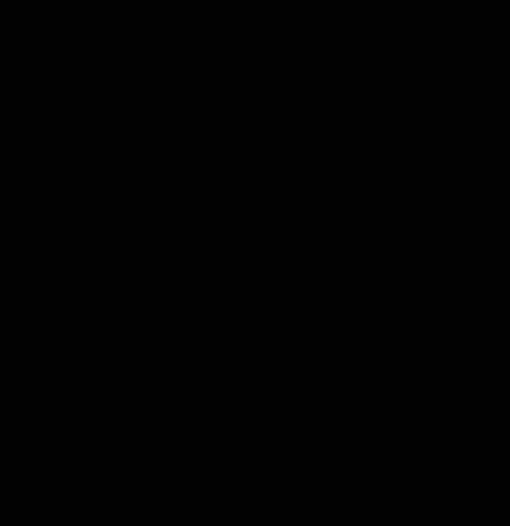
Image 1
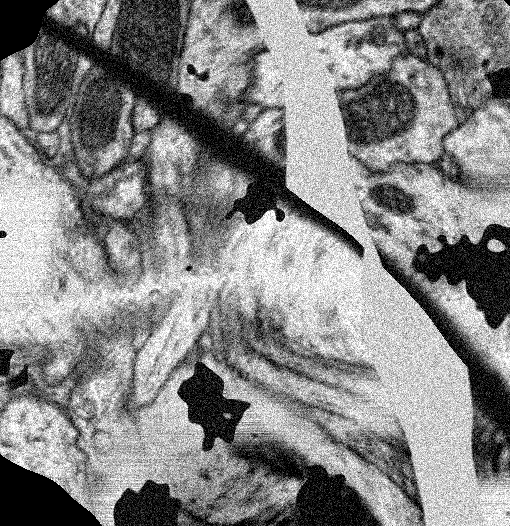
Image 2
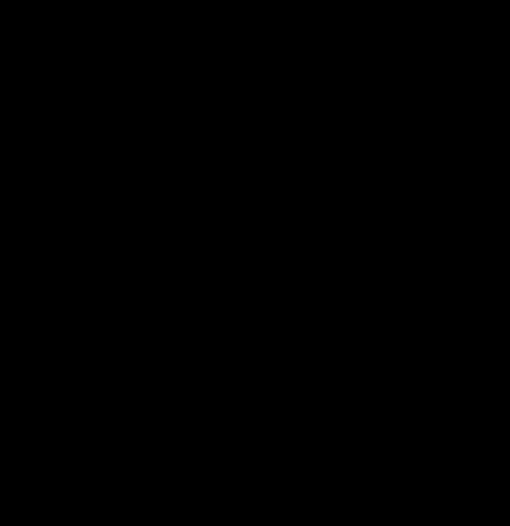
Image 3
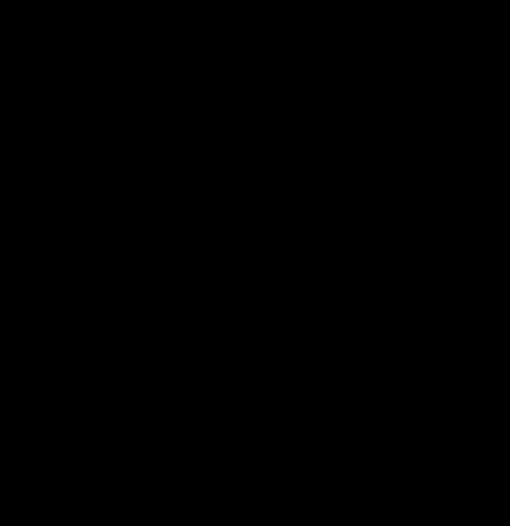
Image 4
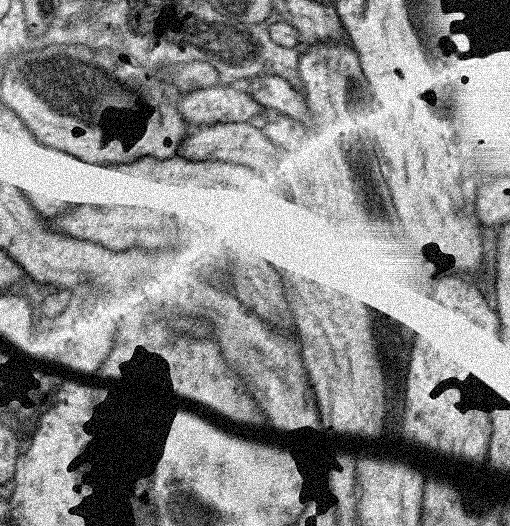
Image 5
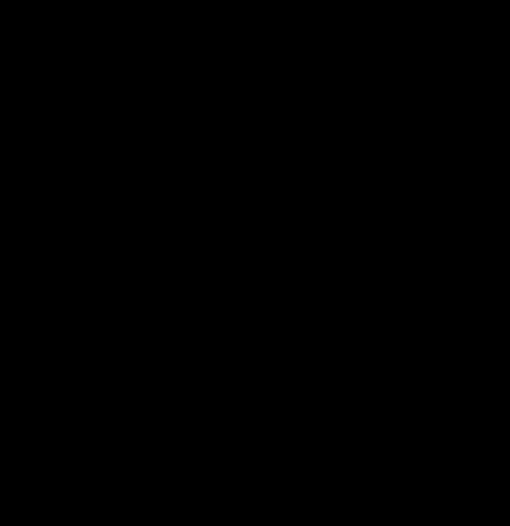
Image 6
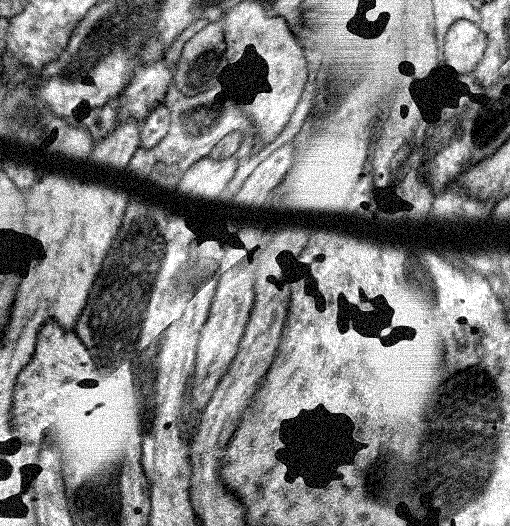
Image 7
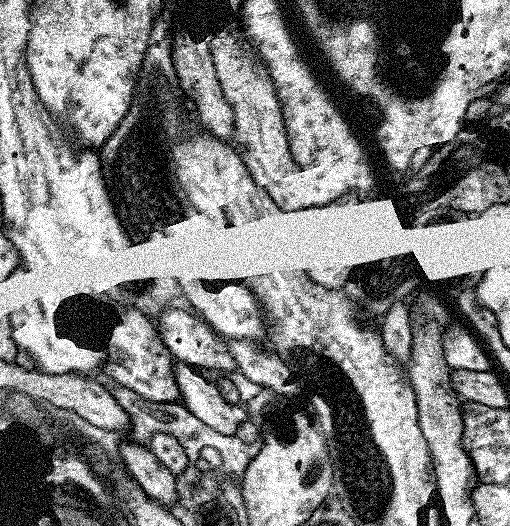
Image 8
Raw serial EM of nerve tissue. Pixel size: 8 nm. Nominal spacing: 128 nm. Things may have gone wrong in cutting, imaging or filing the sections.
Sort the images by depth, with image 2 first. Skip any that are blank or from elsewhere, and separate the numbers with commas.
2, 5, 7, 8

